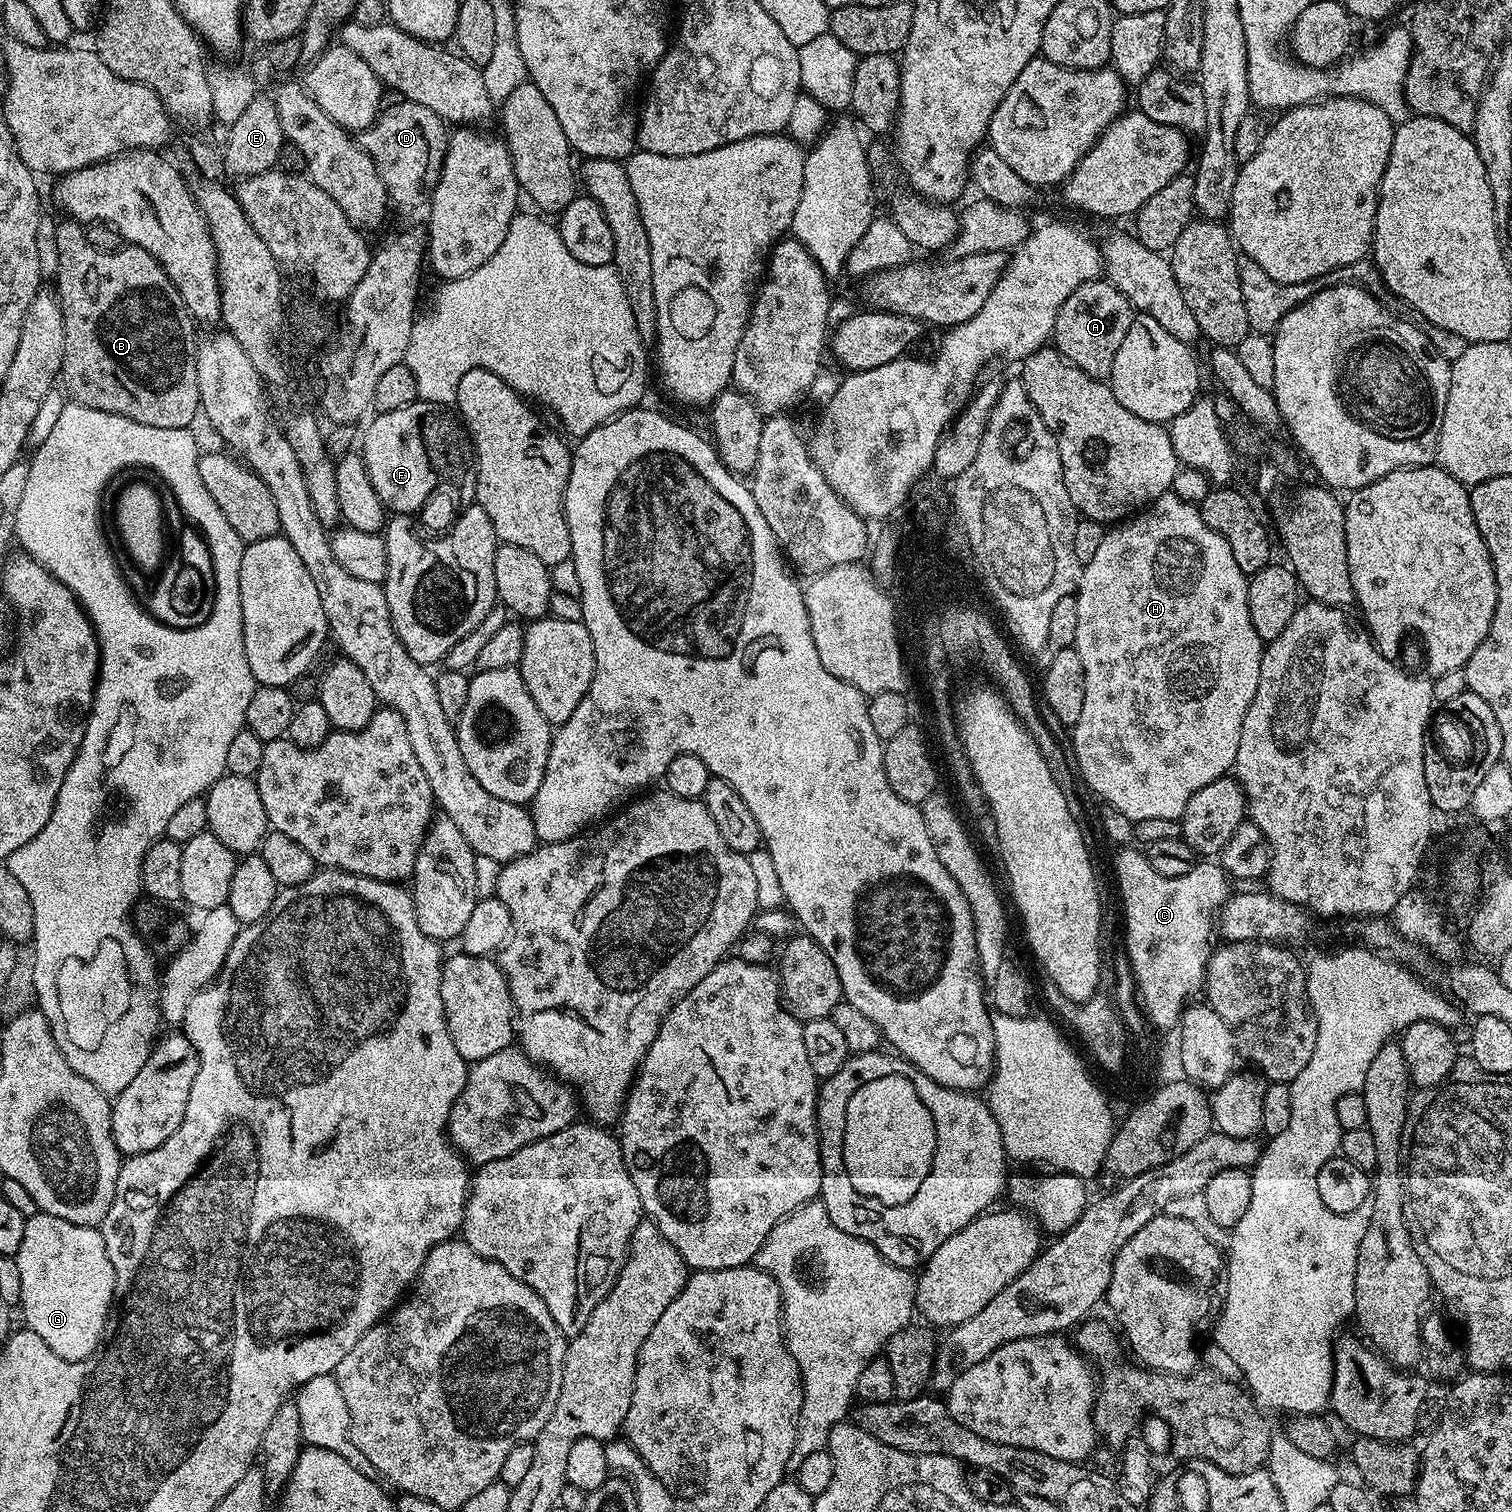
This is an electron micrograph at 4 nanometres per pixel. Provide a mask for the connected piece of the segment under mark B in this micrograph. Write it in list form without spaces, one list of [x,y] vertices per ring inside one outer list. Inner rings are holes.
[[[71,218],[61,219],[56,224],[57,248],[58,248],[58,270],[54,277],[56,289],[55,295],[60,301],[60,309],[64,314],[66,322],[66,350],[62,354],[62,366],[60,376],[62,384],[68,387],[68,392],[73,401],[94,410],[106,410],[110,414],[118,414],[122,418],[130,418],[134,422],[142,422],[142,426],[158,426],[159,428],[192,428],[197,416],[201,415],[200,395],[198,394],[198,358],[196,357],[196,346],[198,335],[192,327],[194,321],[192,313],[184,304],[180,291],[174,286],[172,279],[166,274],[166,270],[146,250],[142,250],[136,244],[120,246],[113,252],[103,252],[95,248],[88,241],[88,236],[83,227]]]

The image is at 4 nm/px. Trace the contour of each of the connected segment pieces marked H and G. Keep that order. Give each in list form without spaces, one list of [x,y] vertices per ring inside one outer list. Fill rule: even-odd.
[[[1169,490],[1153,500],[1150,506],[1105,531],[1094,558],[1083,565],[1080,586],[1074,595],[1078,602],[1078,634],[1074,647],[1078,658],[1082,658],[1082,670],[1086,678],[1086,699],[1082,701],[1082,714],[1071,729],[1072,748],[1076,751],[1075,767],[1078,772],[1080,767],[1085,782],[1101,796],[1105,805],[1120,811],[1133,822],[1146,818],[1179,820],[1186,810],[1186,802],[1190,802],[1190,798],[1194,798],[1202,786],[1210,786],[1210,782],[1219,776],[1229,775],[1233,771],[1238,754],[1238,738],[1242,738],[1242,722],[1258,690],[1260,664],[1264,661],[1266,644],[1258,638],[1254,622],[1250,622],[1248,577],[1242,570],[1238,570],[1238,562],[1234,562],[1234,554],[1226,540],[1210,530],[1206,522],[1202,522],[1199,507],[1189,500],[1178,498],[1175,492]]]
[[[37,1210],[26,1219],[22,1246],[15,1258],[18,1274],[22,1274],[18,1308],[24,1311],[28,1323],[25,1325],[61,1361],[91,1356],[105,1335],[116,1295],[114,1266],[110,1266],[110,1254],[106,1254],[106,1242],[99,1227],[78,1226]]]

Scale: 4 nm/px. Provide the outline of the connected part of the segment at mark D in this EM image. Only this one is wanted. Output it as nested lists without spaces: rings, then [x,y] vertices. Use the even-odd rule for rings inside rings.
[[[401,99],[399,103],[393,108],[385,107],[377,115],[373,124],[359,133],[358,143],[364,147],[366,154],[370,154],[370,158],[386,186],[389,201],[395,207],[397,204],[400,208],[422,207],[421,209],[423,209],[431,201],[432,192],[440,181],[450,132],[446,127],[446,121],[438,114],[434,114],[434,110],[426,110],[426,106],[415,104],[413,100]]]

